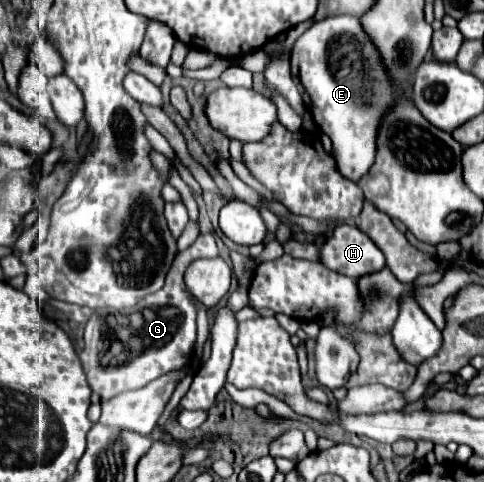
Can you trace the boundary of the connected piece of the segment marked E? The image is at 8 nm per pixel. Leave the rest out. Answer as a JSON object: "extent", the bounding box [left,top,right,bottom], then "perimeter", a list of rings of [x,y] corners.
{"extent":[290,16,396,182],"perimeter":[[[332,16],[314,22],[290,52],[292,80],[312,110],[314,122],[332,140],[332,156],[348,180],[358,182],[374,164],[380,118],[392,108],[396,96],[380,56],[356,16]]]}

